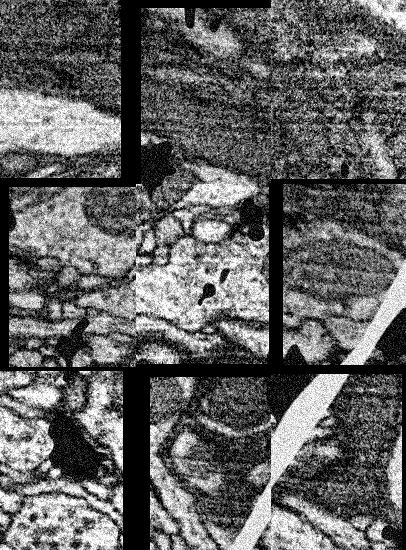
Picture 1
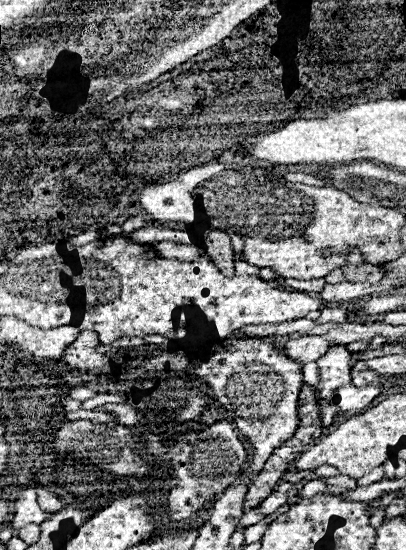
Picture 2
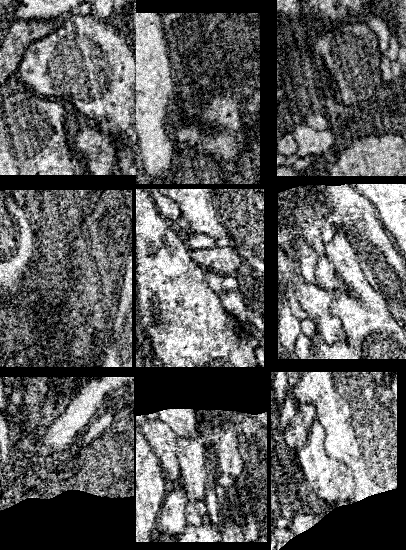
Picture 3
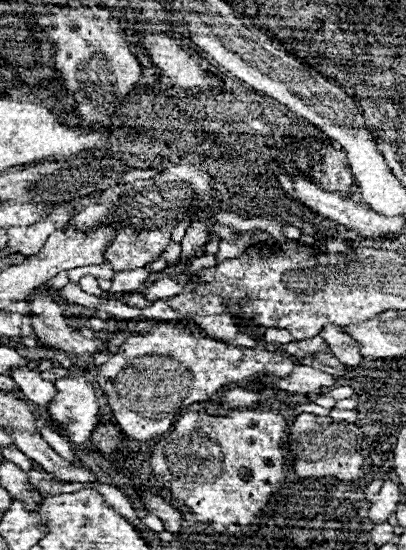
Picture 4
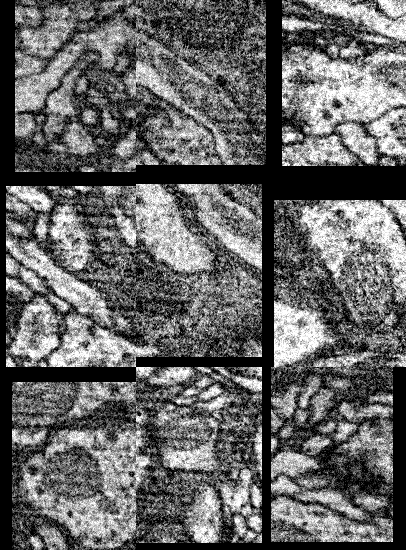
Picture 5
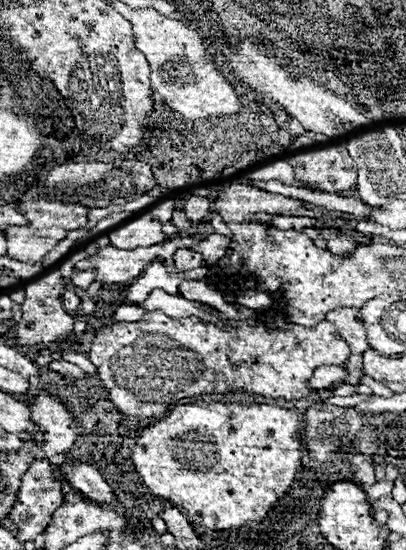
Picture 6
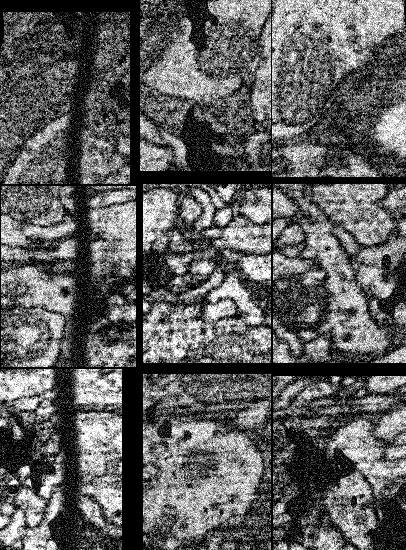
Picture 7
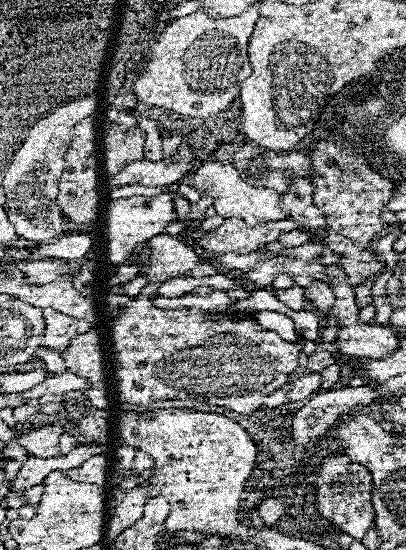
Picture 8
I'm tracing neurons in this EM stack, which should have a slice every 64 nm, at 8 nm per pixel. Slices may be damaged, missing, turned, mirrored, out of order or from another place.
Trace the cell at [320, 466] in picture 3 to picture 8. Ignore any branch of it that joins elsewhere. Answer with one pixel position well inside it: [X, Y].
[6, 336]

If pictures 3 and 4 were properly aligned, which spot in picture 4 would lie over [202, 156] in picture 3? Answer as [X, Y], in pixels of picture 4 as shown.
[121, 97]

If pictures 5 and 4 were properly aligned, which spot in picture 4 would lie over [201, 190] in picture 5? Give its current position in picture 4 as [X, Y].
[210, 17]

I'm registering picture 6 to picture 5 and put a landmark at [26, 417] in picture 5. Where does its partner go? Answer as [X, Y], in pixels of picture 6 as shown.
[145, 392]

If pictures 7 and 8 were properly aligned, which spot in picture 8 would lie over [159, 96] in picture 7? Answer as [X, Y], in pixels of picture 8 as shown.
[157, 110]

